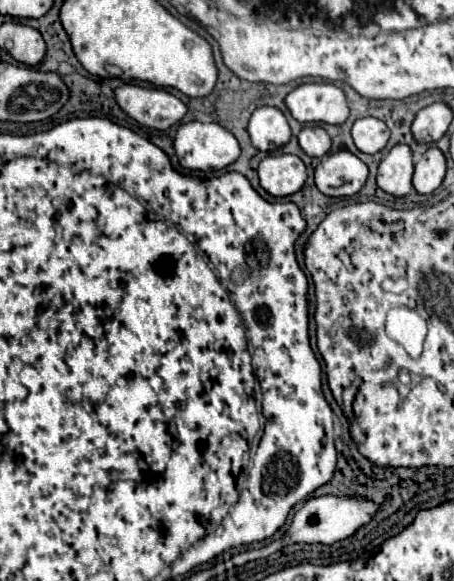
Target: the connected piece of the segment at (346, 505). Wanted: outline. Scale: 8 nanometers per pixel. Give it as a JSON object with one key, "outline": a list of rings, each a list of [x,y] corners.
{"outline":[[[335,495],[311,497],[295,513],[285,541],[287,543],[325,543],[325,545],[333,545],[337,541],[343,541],[343,539],[351,537],[361,525],[369,523],[369,519],[373,517],[375,511],[377,511],[377,505],[373,501],[361,499],[361,497],[353,497],[353,499],[335,497]]]}

